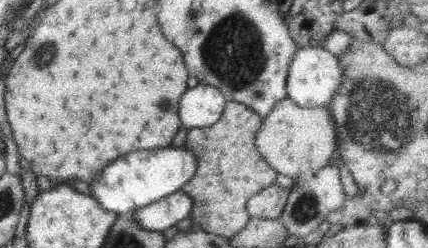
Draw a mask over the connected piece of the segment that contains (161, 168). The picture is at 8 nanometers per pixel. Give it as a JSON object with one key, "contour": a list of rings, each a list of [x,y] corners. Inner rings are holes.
{"contour":[[[173,146],[141,149],[119,157],[117,161],[109,163],[99,175],[97,181],[91,183],[90,195],[99,205],[110,212],[119,215],[131,213],[134,209],[144,208],[147,204],[159,201],[176,191],[179,191],[196,172],[196,157],[191,149],[184,146]]]}

